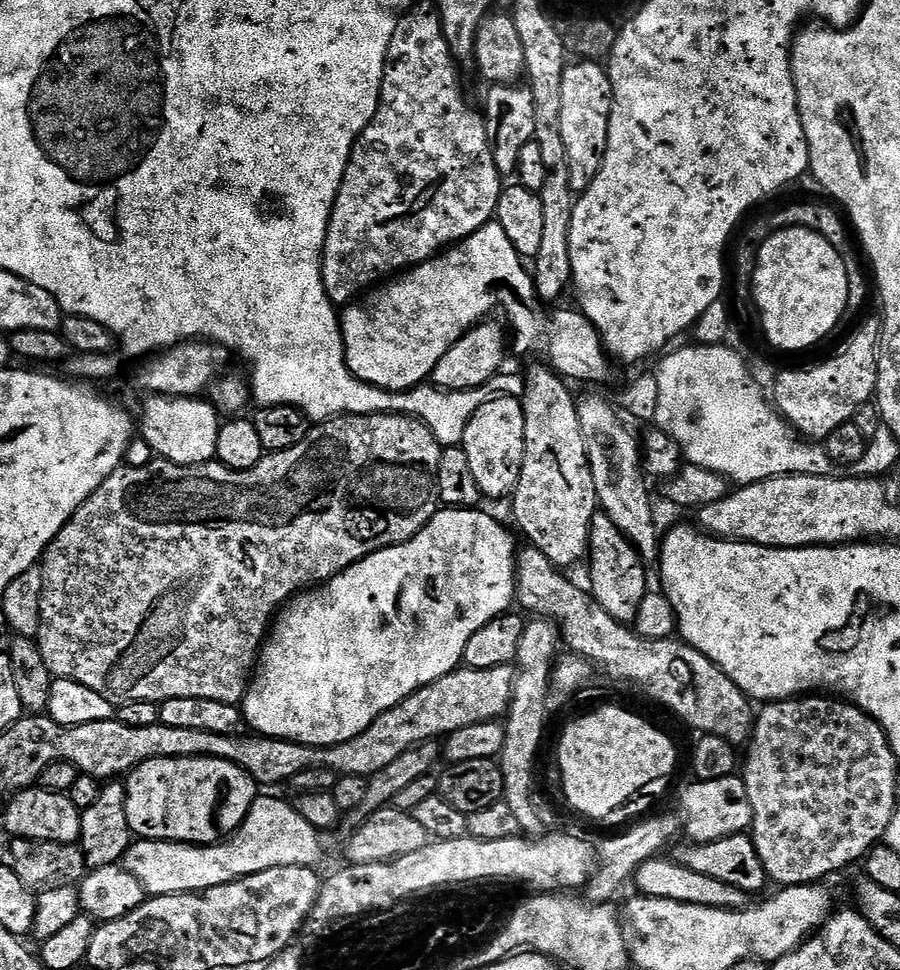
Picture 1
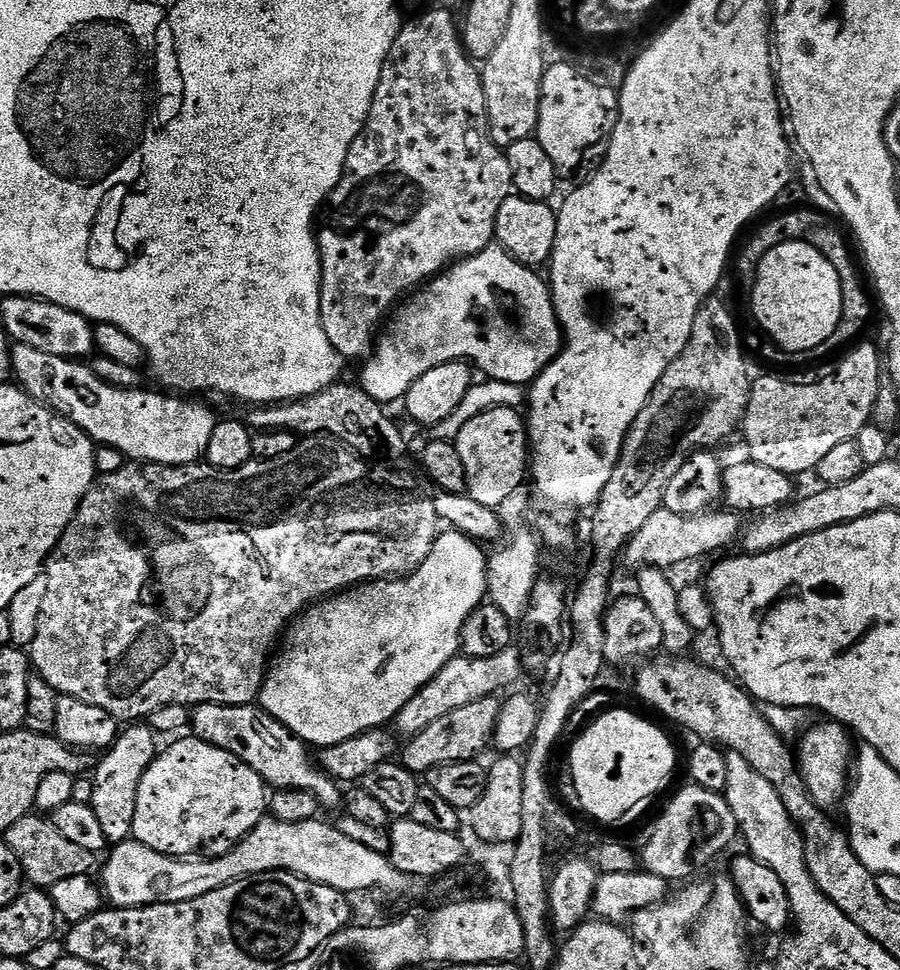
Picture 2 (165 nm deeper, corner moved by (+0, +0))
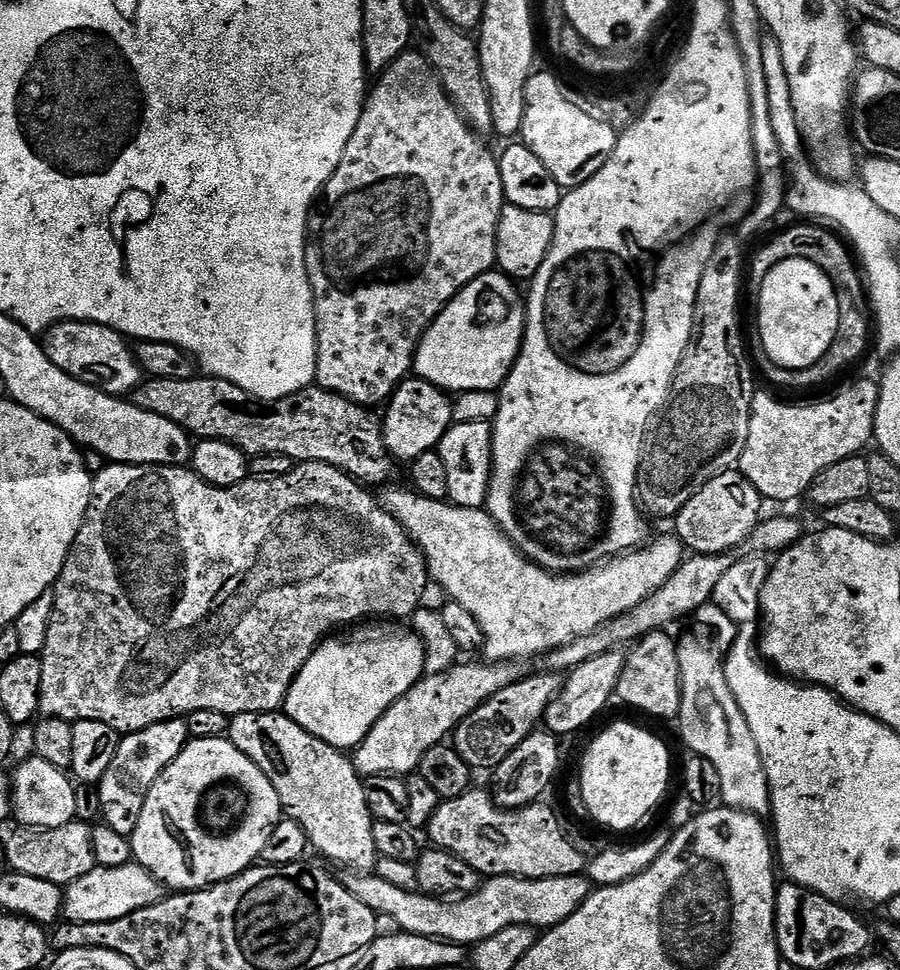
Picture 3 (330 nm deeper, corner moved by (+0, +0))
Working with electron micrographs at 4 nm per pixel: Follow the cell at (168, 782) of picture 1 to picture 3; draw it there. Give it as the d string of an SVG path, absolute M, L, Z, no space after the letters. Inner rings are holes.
M224 736L189 739L148 792L146 806L142 806L142 818L138 818L138 826L134 826L130 837L132 855L135 863L142 865L165 889L199 892L253 867L261 859L263 847L281 819L278 790L274 790L270 778L266 778L238 746Z

